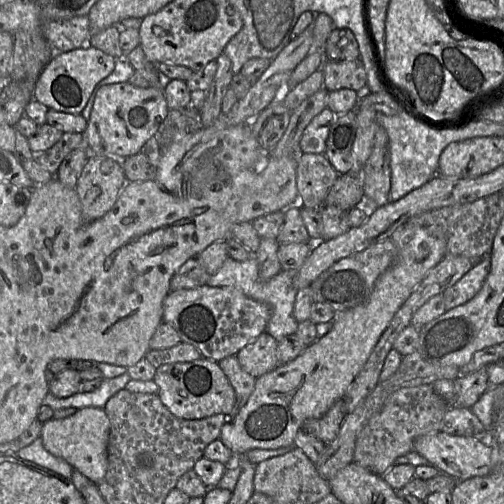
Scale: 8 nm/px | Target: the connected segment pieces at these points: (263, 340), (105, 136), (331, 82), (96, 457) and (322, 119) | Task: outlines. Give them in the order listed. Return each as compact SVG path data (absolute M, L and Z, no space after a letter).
M263 332L237 354L241 368L256 379L279 366L278 341Z
M130 82L100 87L85 131L86 147L92 155L126 158L142 151L169 114L162 88L133 86Z
M360 59L325 61L320 70L324 77L323 89L328 92L342 89L358 92L367 87L367 74Z
M85 407L66 418L52 418L43 422L40 438L45 449L66 460L92 483L99 484L108 468L110 421L104 409Z
M328 108L316 115L303 131L299 142L299 151L324 154L330 128L335 119L336 114Z

